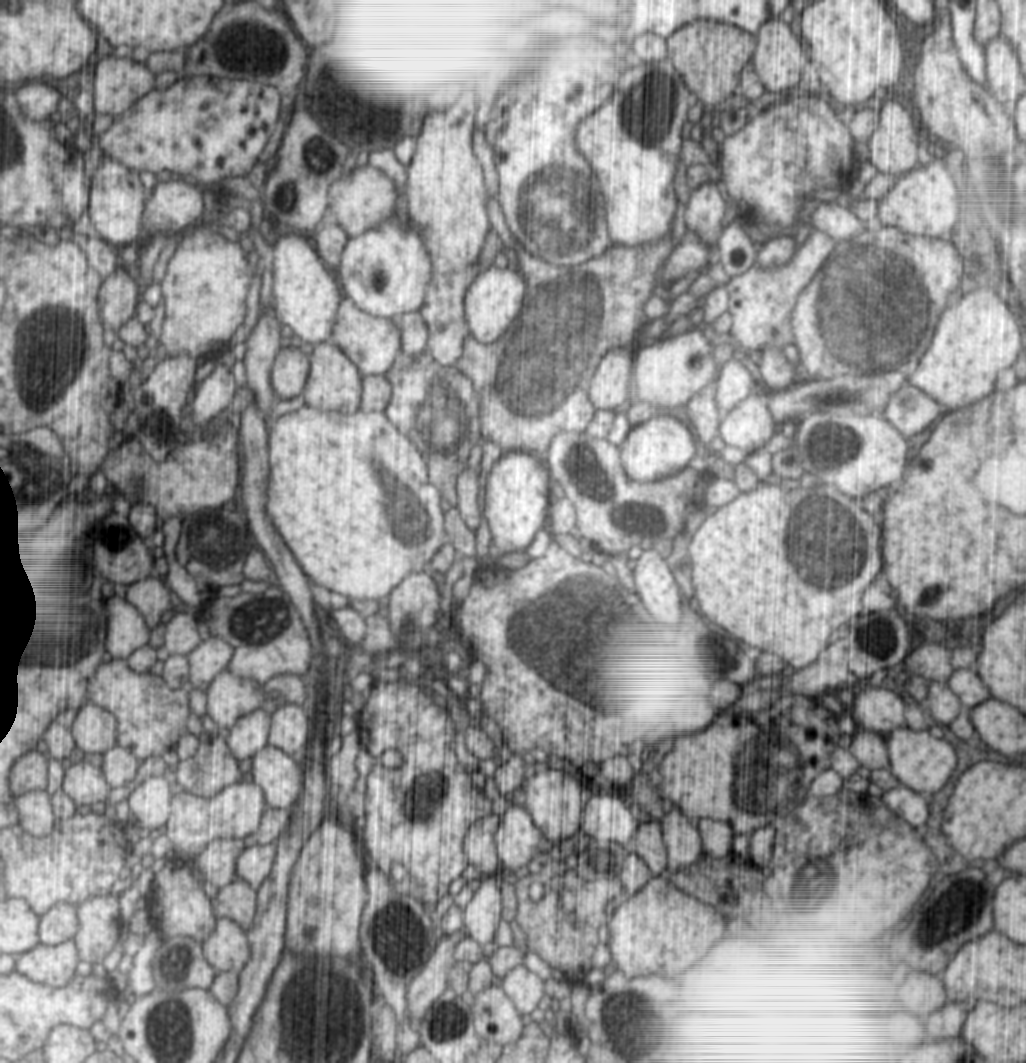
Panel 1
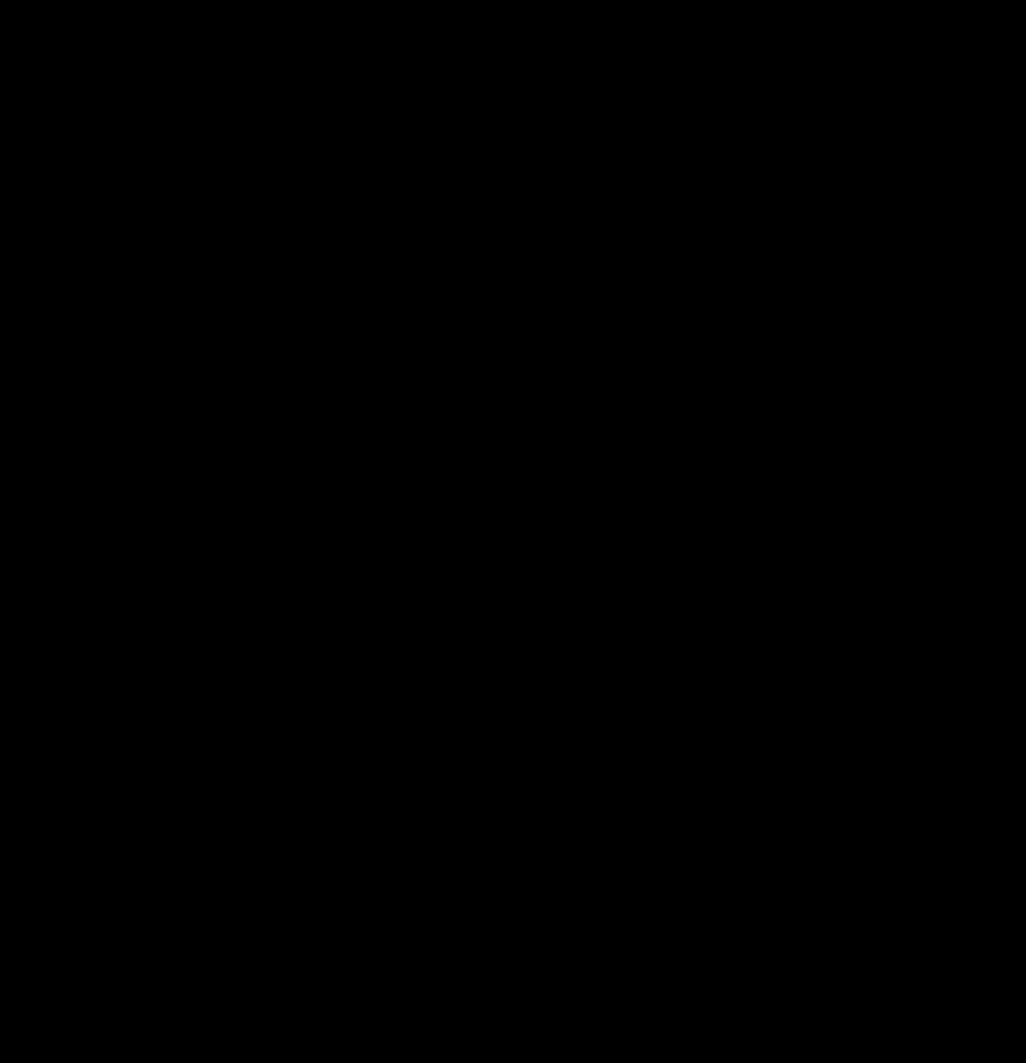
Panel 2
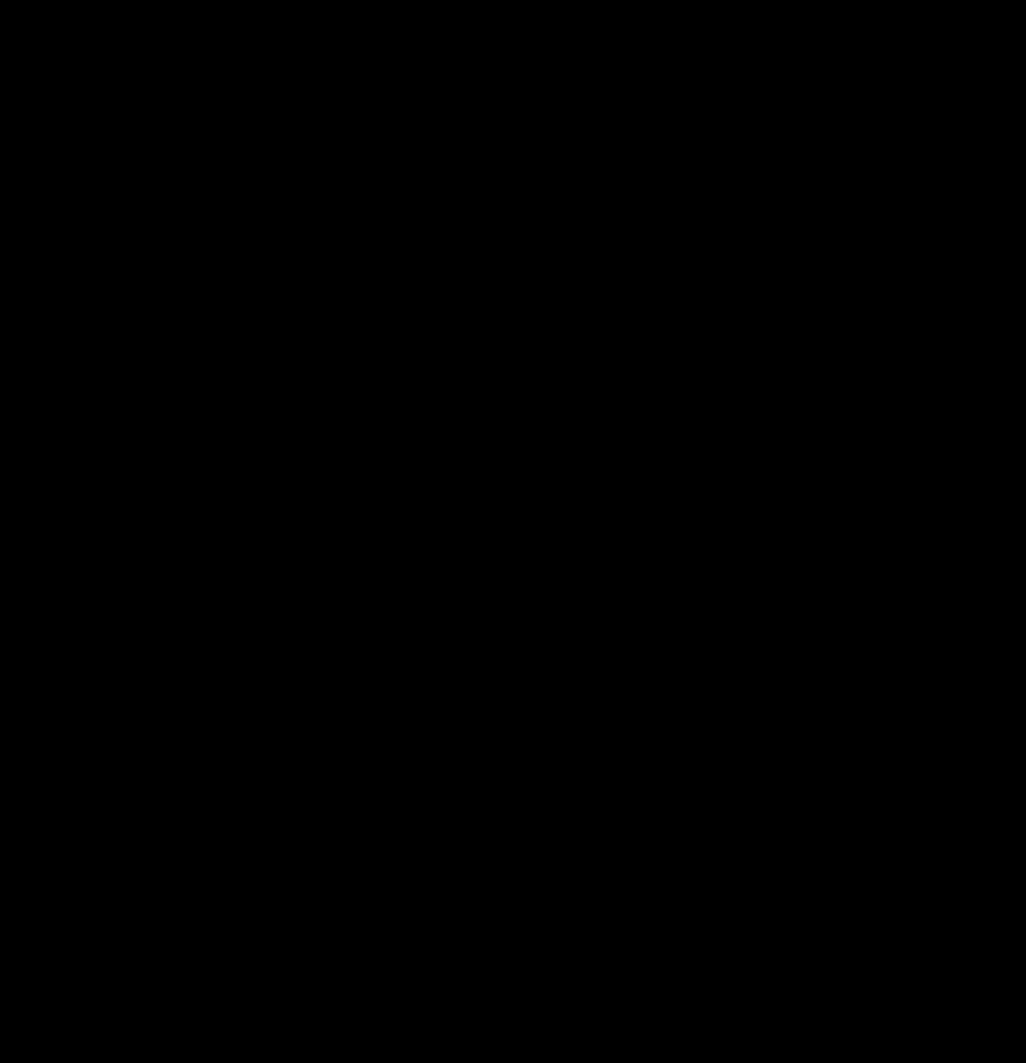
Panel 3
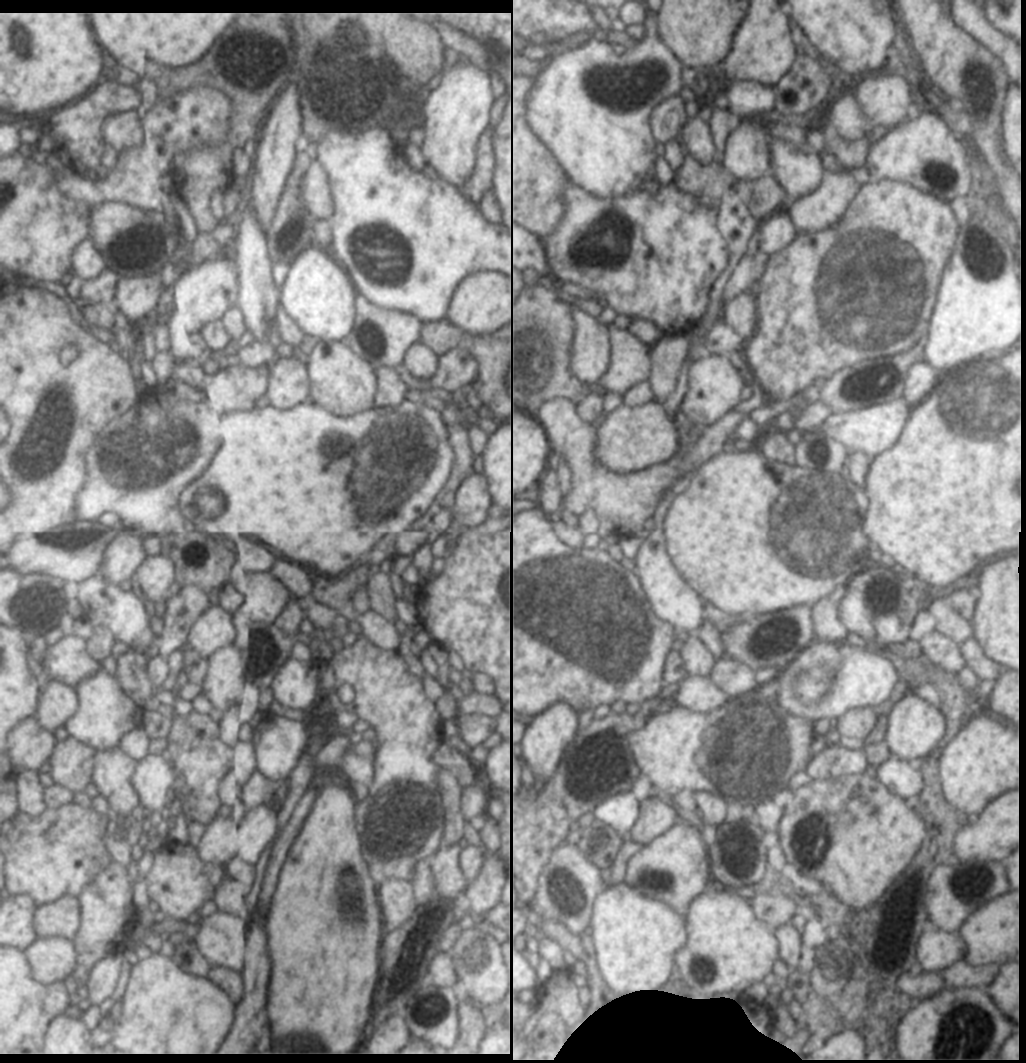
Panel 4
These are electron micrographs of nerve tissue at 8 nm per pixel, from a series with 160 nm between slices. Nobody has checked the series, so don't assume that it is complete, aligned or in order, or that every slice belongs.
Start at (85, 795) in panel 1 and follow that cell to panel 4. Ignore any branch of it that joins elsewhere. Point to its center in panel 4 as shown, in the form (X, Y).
(71, 768)

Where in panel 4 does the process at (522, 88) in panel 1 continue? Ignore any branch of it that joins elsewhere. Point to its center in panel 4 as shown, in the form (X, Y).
(526, 175)

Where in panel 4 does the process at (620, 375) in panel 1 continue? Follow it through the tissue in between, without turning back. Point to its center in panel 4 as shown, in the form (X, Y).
(591, 346)

